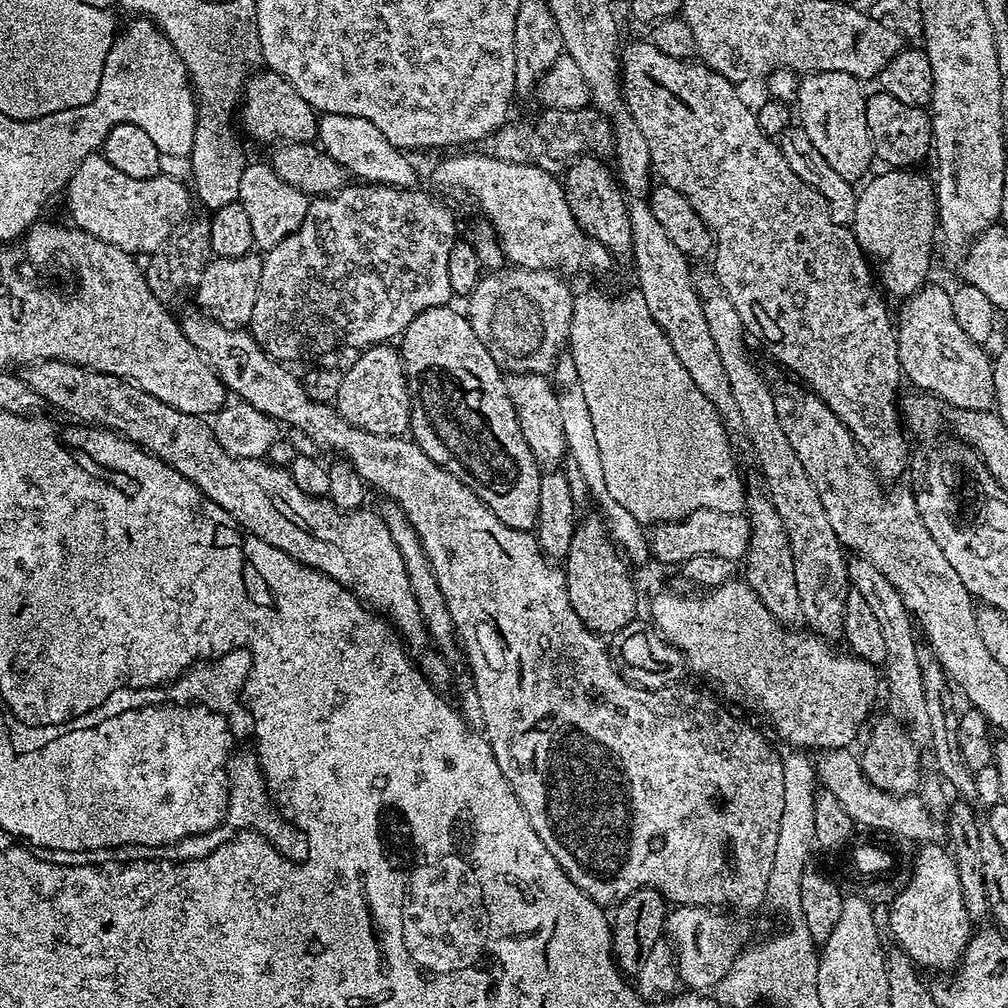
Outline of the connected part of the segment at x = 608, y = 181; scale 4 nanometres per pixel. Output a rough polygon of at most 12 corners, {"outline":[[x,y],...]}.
{"outline":[[589,154],[562,176],[571,219],[613,257],[631,257],[629,201]]}

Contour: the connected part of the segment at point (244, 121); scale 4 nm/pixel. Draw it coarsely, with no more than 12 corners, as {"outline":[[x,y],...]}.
{"outline":[[277,72],[247,81],[238,114],[258,142],[318,137],[316,110]]}

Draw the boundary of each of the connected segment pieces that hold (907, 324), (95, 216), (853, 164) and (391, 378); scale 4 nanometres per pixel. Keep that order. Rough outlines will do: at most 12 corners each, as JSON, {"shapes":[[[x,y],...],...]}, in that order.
{"shapes":[[[949,289],[898,312],[900,371],[945,405],[983,414],[993,361],[958,324]],[[87,156],[62,200],[71,223],[153,254],[194,205],[167,174],[129,178]],[[809,72],[794,101],[829,166],[849,182],[874,164],[861,81]],[[373,344],[341,378],[346,423],[404,436],[412,394],[399,351]]]}

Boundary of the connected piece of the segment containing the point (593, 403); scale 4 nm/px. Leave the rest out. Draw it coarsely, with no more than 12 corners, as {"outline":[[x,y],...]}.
{"outline":[[639,290],[568,344],[627,511],[735,513],[724,420]]}

